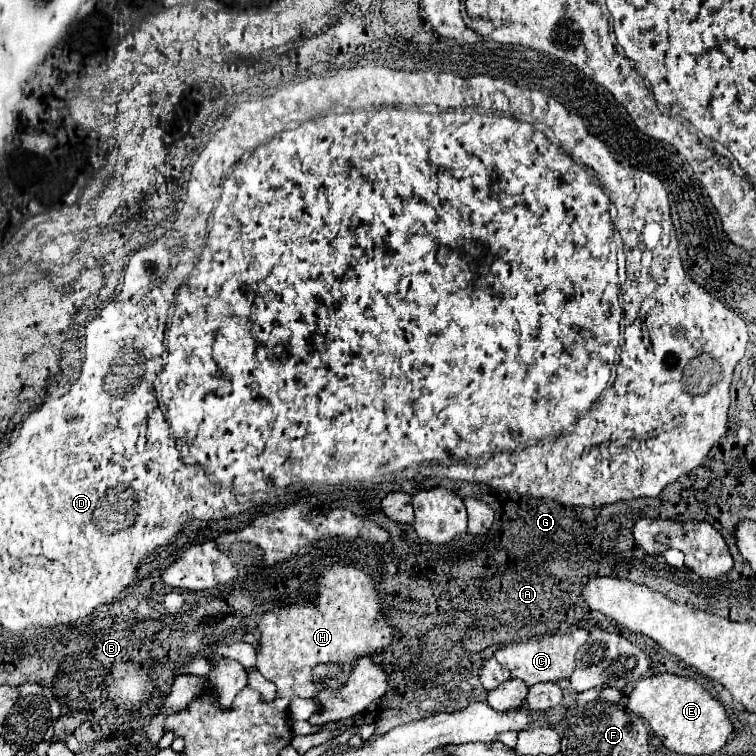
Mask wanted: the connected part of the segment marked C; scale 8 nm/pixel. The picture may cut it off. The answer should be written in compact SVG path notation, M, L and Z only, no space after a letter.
M576 628L574 632L566 632L566 634L544 634L538 638L530 638L526 642L506 644L498 648L494 656L498 658L502 666L510 670L512 678L520 678L528 686L538 684L538 682L558 682L572 676L576 668L576 652L586 640L588 640L588 630Z

